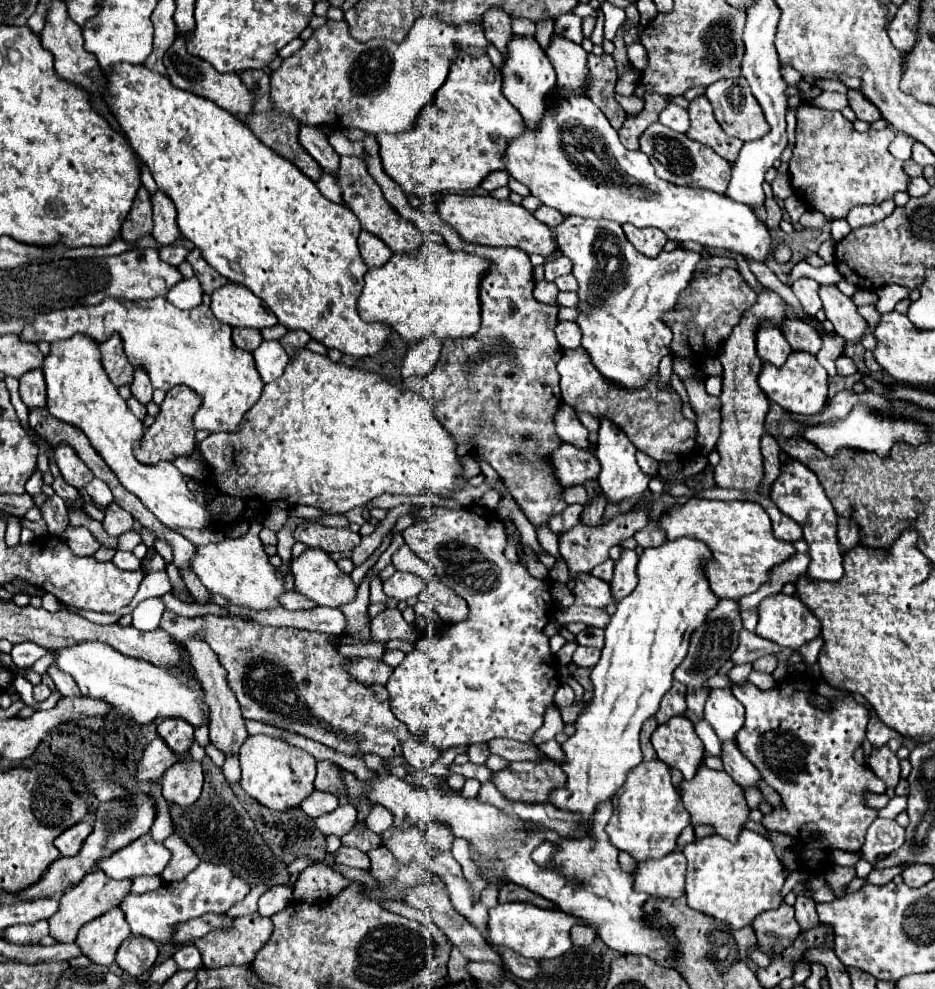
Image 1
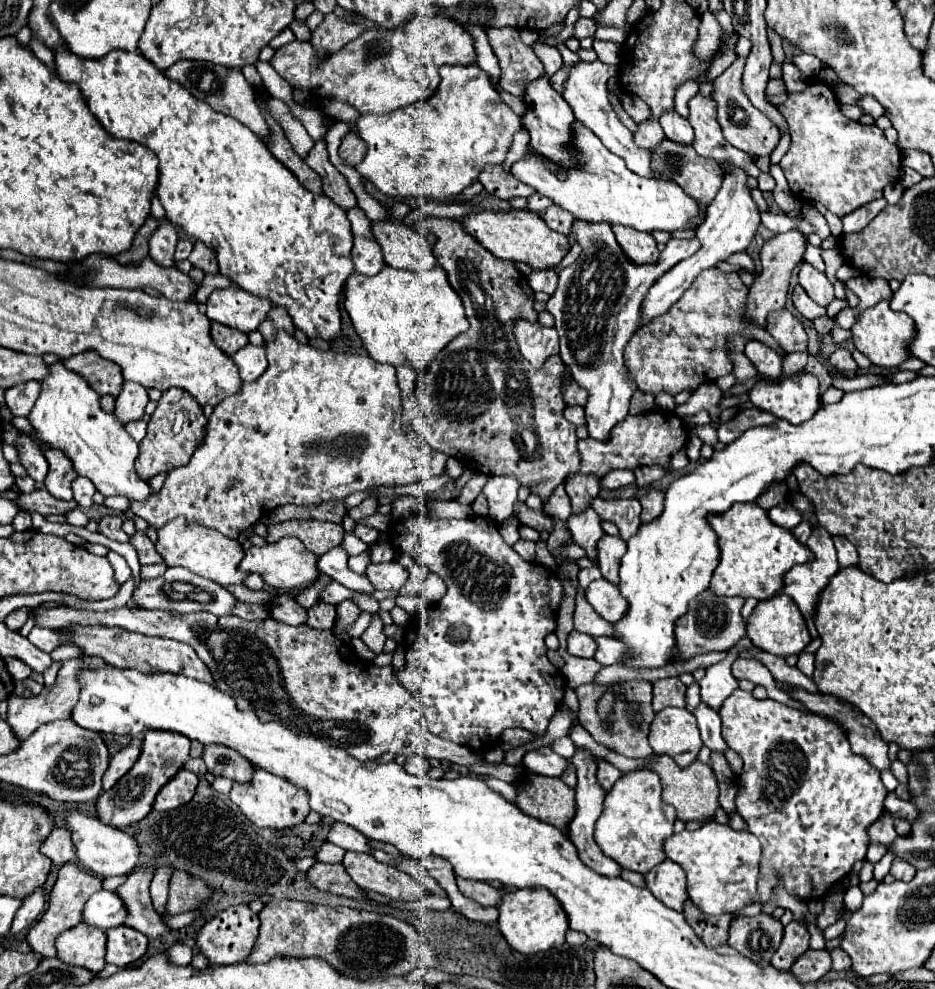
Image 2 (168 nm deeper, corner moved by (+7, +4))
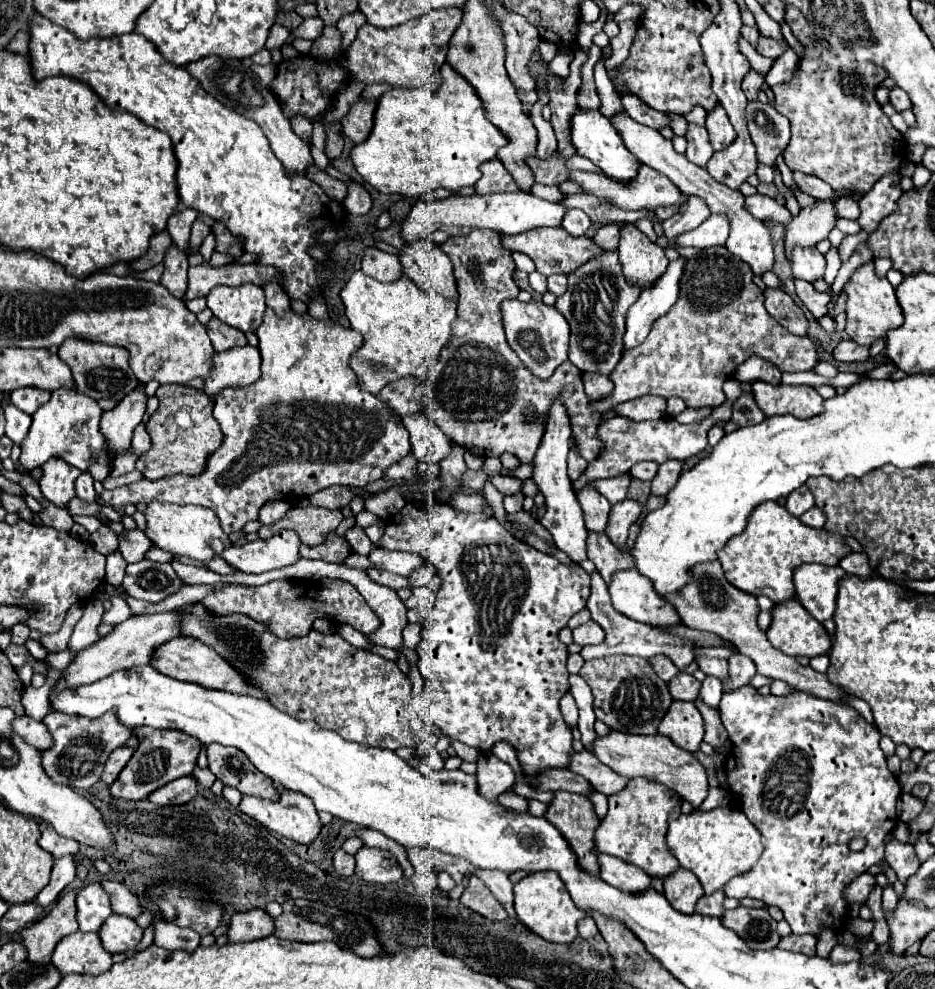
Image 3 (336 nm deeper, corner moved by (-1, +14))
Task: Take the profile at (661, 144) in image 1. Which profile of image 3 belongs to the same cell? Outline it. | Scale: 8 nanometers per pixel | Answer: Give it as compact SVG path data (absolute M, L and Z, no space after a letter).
M690 196L678 214L674 214L670 220L662 222L664 228L664 236L668 238L668 242L672 244L680 234L690 232L694 228L698 228L706 218L710 216L710 210L706 208L704 200L700 200L698 196Z

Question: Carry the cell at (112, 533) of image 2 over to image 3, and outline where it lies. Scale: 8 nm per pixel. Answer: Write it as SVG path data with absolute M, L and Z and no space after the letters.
M130 530L120 536L120 546L118 552L126 562L140 562L144 560L146 552L150 550L150 540L146 540L146 534L142 530Z

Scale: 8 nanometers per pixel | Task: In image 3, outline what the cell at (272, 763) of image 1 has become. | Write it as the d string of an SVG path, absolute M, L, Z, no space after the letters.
M282 790L282 800L278 800L278 804L270 804L270 800L258 800L256 796L242 796L240 802L240 810L254 818L258 824L262 824L264 828L278 832L280 836L296 842L296 844L310 844L318 838L320 830L322 830L322 822L316 814L316 808L312 804L312 800L308 796L302 796L298 792L286 792Z

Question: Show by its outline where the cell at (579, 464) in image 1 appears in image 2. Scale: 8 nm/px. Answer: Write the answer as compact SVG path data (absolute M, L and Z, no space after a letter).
M574 472L564 480L566 492L572 500L572 510L586 510L590 504L590 498L598 496L600 490L600 478L596 474L582 474L582 472Z

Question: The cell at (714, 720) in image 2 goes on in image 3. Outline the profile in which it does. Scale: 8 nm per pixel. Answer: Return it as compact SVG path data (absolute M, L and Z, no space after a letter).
M706 676L706 680L702 682L700 698L702 698L706 704L718 708L720 698L722 698L722 682L720 682L716 676Z

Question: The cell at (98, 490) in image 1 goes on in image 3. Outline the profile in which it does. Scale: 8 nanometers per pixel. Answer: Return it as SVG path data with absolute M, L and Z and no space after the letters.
M82 472L76 480L76 496L84 502L94 502L96 500L96 492L94 492L94 480L88 472Z

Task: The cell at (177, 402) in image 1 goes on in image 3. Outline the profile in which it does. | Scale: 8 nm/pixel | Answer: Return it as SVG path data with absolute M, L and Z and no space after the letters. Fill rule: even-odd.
M182 384L160 386L156 396L160 400L160 406L146 424L146 432L150 434L152 448L144 456L140 456L140 460L136 462L136 468L148 480L160 480L164 476L174 476L174 474L186 474L186 476L202 474L206 468L206 458L220 448L222 438L224 438L218 422L212 416L214 402L202 390L188 388ZM180 408L188 408L188 414L192 420L190 428L180 428L176 424L174 412Z

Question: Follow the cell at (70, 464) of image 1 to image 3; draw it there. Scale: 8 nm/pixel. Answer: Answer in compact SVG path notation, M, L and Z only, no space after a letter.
M50 460L46 468L42 468L40 490L42 496L58 508L66 508L66 504L76 496L74 480L80 476L78 468L70 468L64 460Z

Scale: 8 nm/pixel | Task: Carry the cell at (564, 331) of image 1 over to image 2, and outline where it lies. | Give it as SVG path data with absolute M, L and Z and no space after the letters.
M518 320L514 334L518 338L522 356L534 366L540 366L550 354L558 354L560 350L560 338L556 328L542 326L538 332L538 324Z

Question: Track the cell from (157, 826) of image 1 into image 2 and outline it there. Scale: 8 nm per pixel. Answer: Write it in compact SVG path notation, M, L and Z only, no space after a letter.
M152 868L136 870L116 892L122 896L128 908L126 926L140 930L148 938L158 938L170 932L172 928L166 924L164 914L158 914L152 906L152 898L150 898L152 876L154 876Z

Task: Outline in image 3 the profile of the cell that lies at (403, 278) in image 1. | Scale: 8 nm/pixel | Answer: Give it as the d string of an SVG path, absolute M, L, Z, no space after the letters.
M362 270L352 274L340 298L350 326L364 338L364 344L350 358L350 368L358 376L362 390L378 394L388 382L406 376L420 382L426 380L428 370L436 364L440 350L450 340L452 322L456 320L456 302L420 292L406 276L396 284L386 284L366 276Z

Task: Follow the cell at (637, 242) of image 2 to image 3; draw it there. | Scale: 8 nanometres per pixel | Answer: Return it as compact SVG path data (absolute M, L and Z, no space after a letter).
M634 224L622 226L618 258L626 282L640 290L650 288L668 268L664 250L650 242Z

